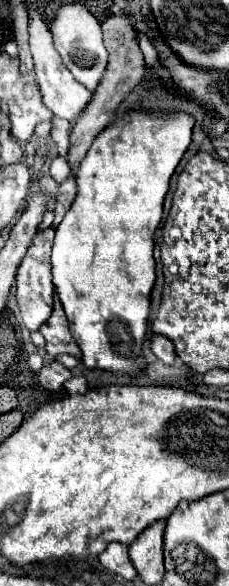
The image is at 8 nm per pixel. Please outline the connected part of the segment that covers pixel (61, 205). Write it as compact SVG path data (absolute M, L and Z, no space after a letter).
M71 168L69 178L59 184L59 190L55 194L55 220L53 220L53 228L59 226L59 222L63 220L65 212L71 208L71 204L75 200L75 192L77 192L77 186L75 186L75 168Z

